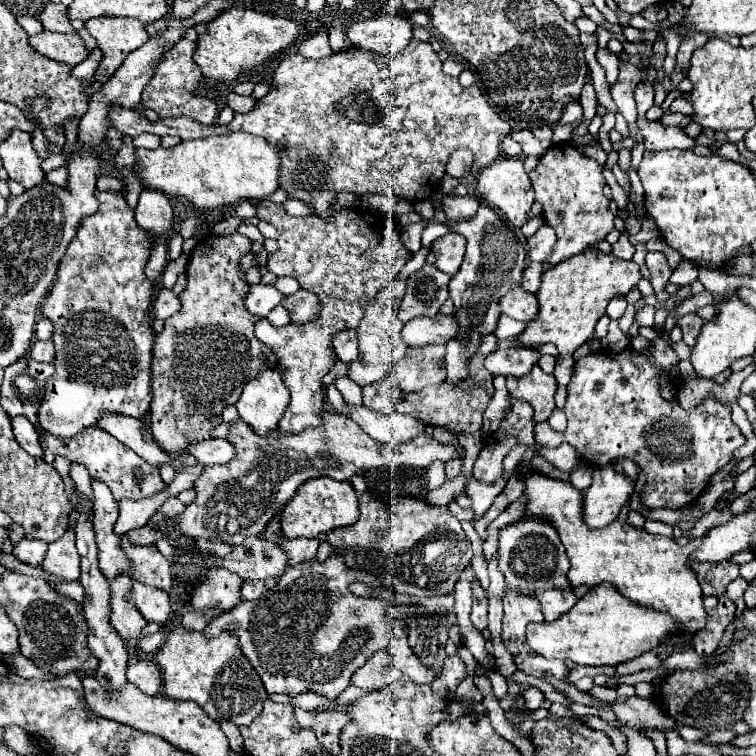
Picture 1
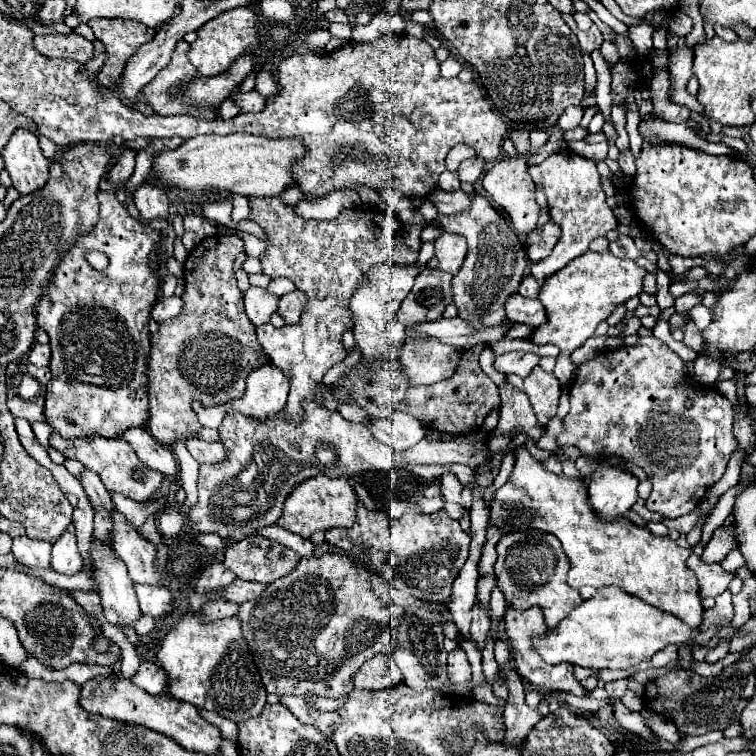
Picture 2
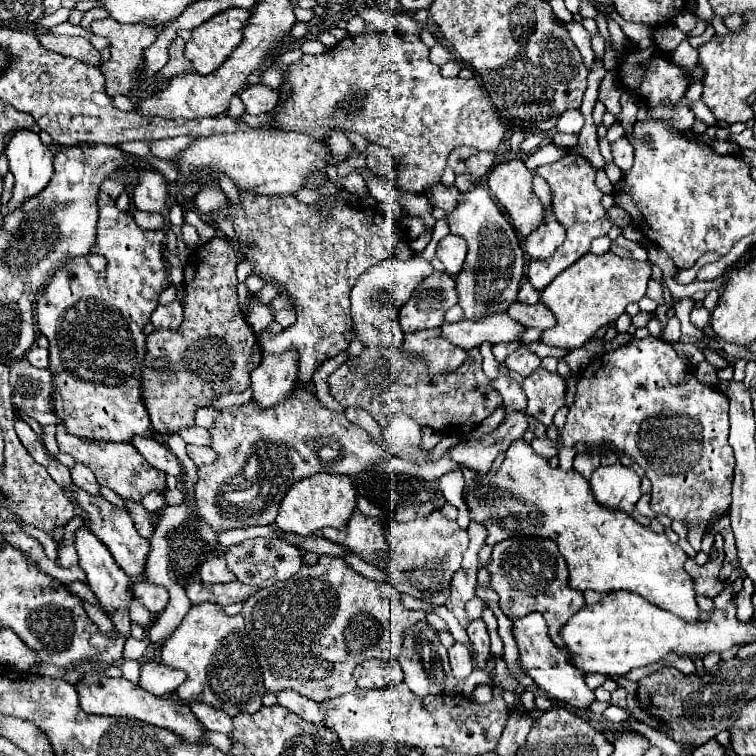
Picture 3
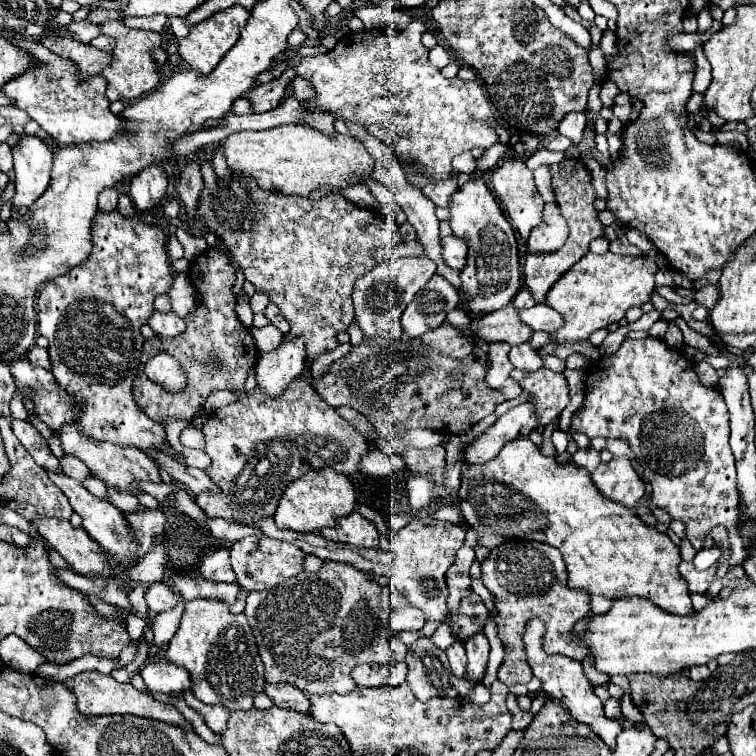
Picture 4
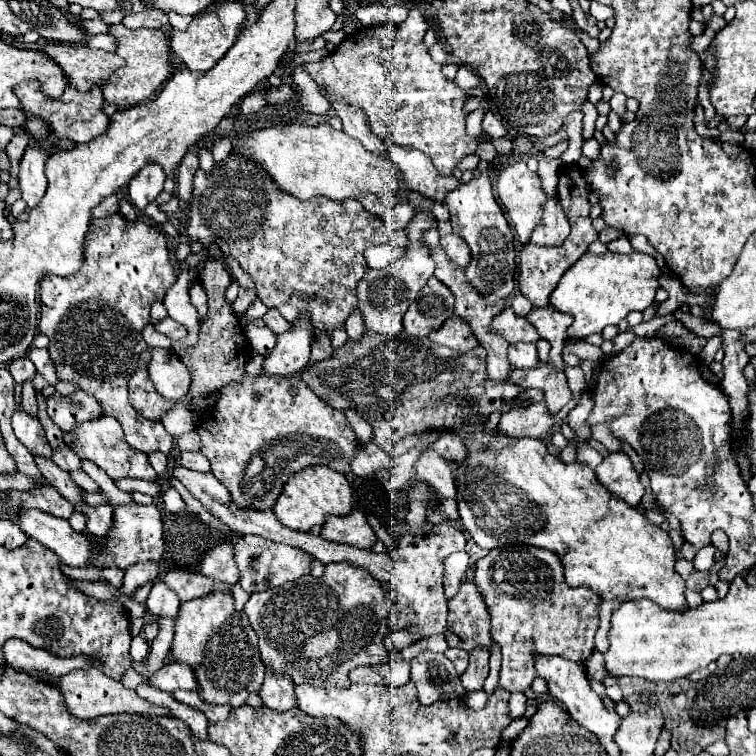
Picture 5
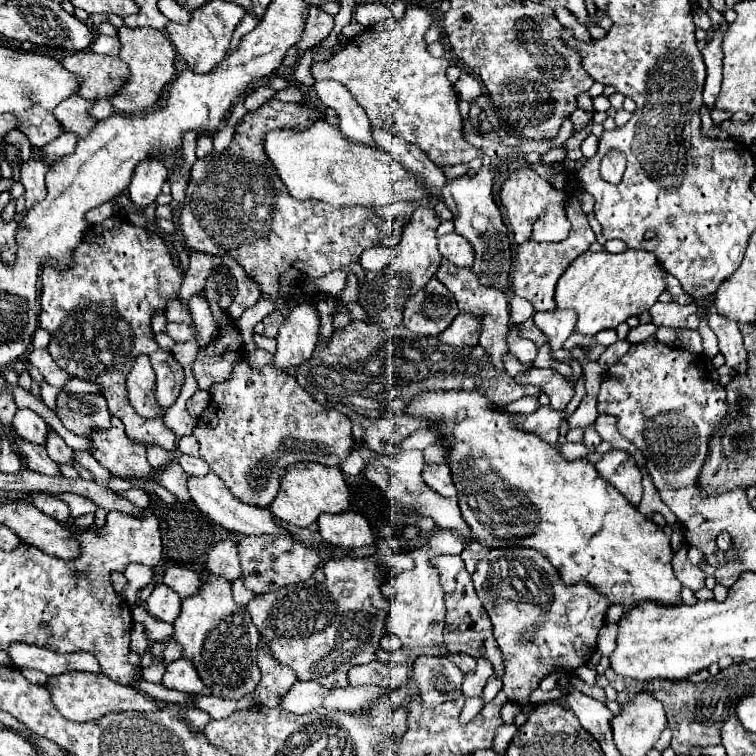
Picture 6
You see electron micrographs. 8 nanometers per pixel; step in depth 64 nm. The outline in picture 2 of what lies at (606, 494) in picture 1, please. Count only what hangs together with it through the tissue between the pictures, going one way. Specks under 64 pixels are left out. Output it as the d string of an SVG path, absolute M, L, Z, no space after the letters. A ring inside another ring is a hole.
M600 464L588 484L588 502L602 522L624 516L638 500L638 478L622 468Z

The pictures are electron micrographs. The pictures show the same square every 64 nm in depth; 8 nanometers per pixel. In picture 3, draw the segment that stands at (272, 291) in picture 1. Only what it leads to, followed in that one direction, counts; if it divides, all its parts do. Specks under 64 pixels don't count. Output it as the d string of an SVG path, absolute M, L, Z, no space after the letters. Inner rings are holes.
M250 300L248 304L248 322L254 330L262 330L272 322L272 308L268 304L260 304L256 300Z

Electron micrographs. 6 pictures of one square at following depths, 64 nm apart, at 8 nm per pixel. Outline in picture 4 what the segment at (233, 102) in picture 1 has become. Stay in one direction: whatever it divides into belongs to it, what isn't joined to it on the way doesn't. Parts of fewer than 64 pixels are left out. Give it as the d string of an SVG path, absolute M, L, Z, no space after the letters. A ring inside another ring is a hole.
M290 67L284 72L284 76L282 76L280 80L254 86L254 88L246 94L246 100L248 100L250 106L252 106L252 112L260 114L260 112L268 112L268 110L276 108L276 106L282 102L284 94L286 94L288 83L293 80L295 75L295 68Z

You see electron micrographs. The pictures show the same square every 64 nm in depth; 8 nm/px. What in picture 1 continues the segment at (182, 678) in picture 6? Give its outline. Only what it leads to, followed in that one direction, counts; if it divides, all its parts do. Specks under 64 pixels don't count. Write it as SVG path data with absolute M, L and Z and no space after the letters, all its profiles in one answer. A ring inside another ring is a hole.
M134 660L128 666L128 682L148 696L156 696L162 684L162 672L152 660Z

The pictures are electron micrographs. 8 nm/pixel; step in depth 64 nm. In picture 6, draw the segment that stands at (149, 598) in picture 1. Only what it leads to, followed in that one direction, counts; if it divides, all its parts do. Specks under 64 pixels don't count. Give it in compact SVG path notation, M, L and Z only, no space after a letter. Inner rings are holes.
M156 584L150 598L146 600L146 610L164 622L174 622L180 614L180 598L174 590L170 590L166 584Z

